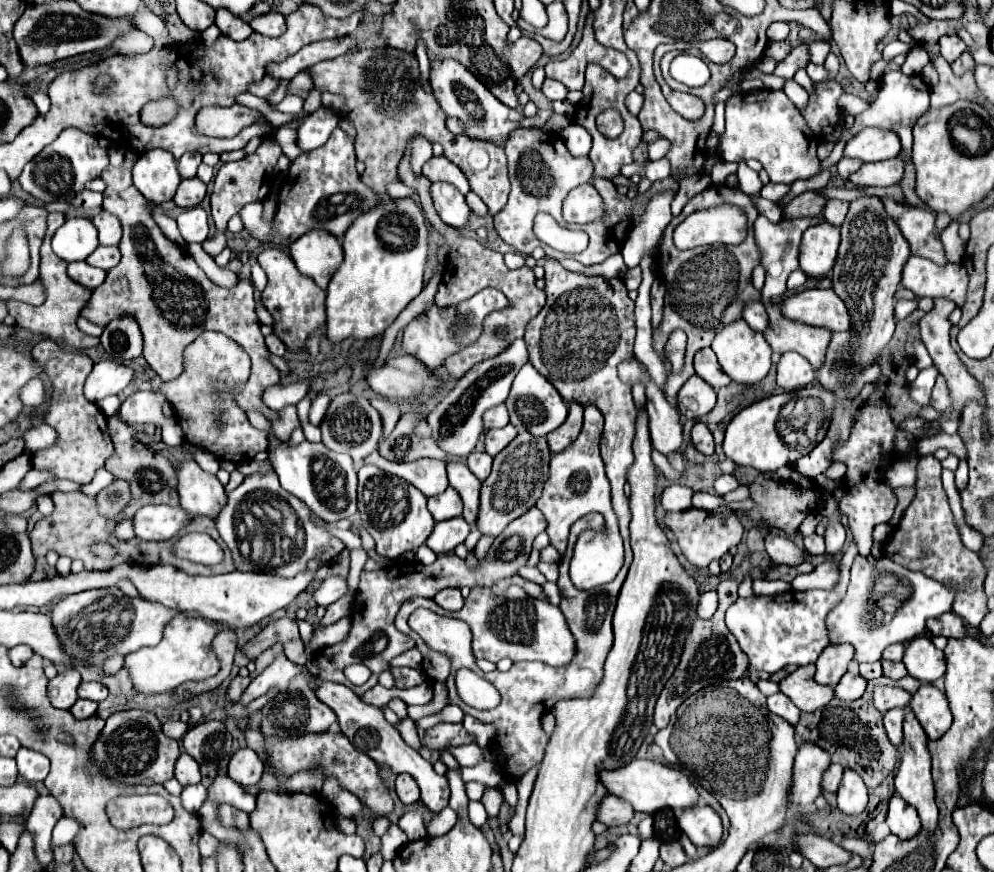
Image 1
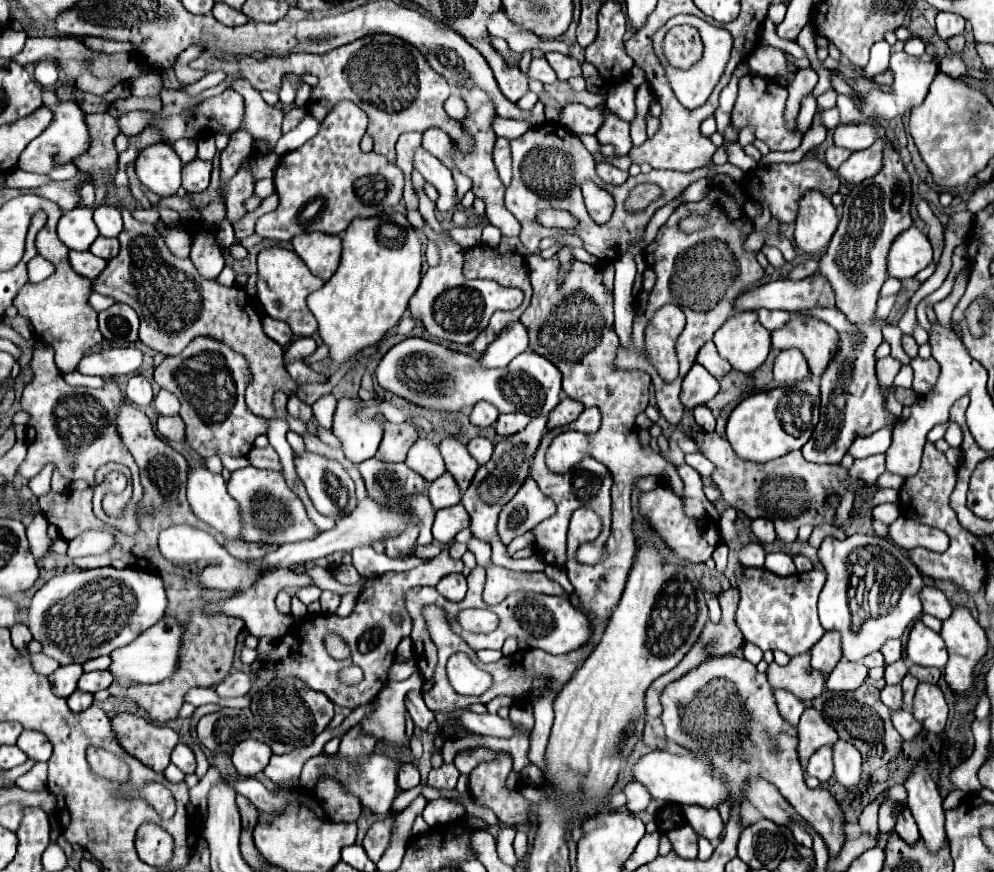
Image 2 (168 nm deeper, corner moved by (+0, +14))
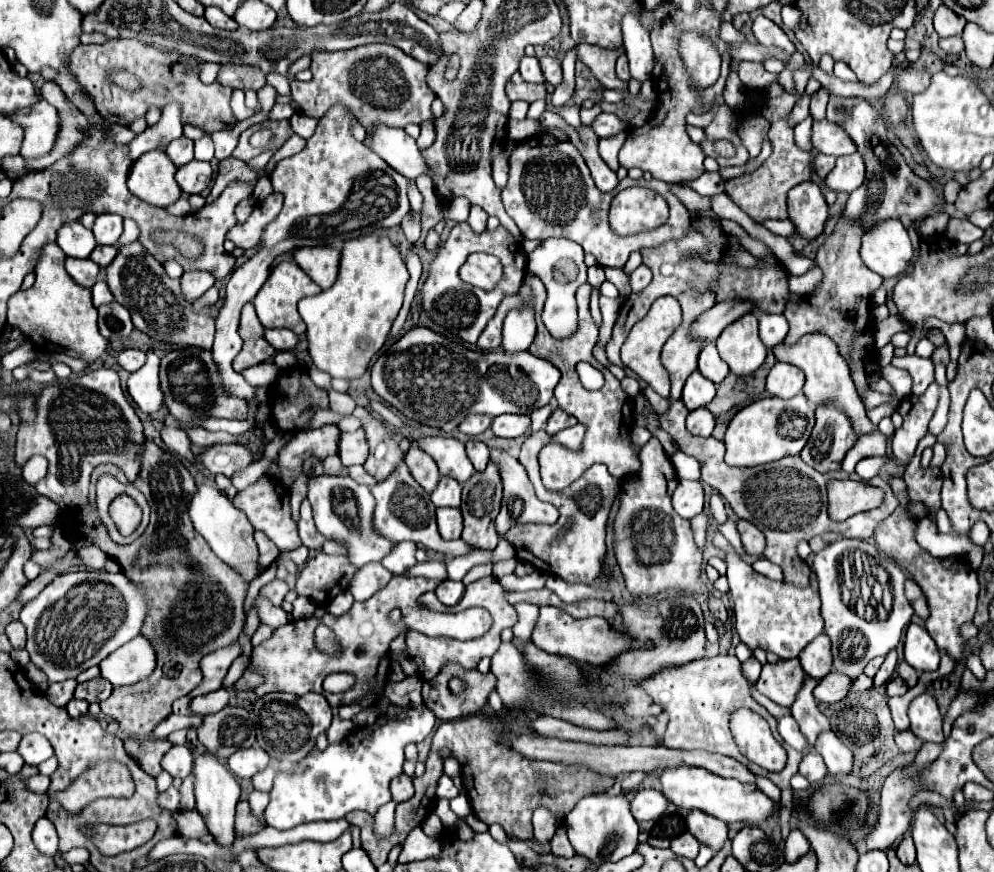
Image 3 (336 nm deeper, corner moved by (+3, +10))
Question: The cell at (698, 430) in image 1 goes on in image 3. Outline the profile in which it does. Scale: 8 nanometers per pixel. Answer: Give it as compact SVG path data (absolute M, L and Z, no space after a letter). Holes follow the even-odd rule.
M699 407L699 409L691 411L689 417L687 417L687 429L689 429L693 435L711 437L713 427L715 427L715 419L713 419L713 415L709 413L709 409L705 409L705 407Z

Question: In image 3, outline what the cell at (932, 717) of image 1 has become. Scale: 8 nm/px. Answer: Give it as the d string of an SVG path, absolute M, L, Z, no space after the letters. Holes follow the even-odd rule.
M931 693L917 695L909 705L909 719L911 719L911 731L921 737L923 741L941 743L943 741L943 715L939 713L937 701Z

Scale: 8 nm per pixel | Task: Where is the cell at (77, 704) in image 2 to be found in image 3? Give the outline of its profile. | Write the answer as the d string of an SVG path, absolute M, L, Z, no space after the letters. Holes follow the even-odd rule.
M71 699L69 703L67 703L67 713L71 715L71 717L81 717L81 715L87 715L87 707L89 707L89 703L87 701L81 701L81 699Z

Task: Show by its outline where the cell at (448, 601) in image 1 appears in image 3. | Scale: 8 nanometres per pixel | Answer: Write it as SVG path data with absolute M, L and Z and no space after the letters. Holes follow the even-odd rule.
M445 579L439 583L439 587L435 589L435 595L439 597L439 601L443 605L457 605L459 599L463 597L463 591L465 591L465 585L461 581L451 581L451 579Z

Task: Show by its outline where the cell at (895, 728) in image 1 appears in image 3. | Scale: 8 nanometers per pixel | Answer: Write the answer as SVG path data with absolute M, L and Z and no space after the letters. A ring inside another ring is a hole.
M907 729L907 731L897 731L897 733L895 733L895 743L897 743L897 747L899 747L901 751L905 751L905 753L909 753L909 751L919 751L921 745L923 745L923 741L921 741L919 737L915 737L915 733L911 733L909 729Z

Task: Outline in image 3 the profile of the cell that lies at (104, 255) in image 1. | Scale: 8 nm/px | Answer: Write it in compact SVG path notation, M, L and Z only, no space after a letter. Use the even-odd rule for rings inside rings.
M97 245L95 249L93 249L93 253L91 253L91 259L99 265L99 267L107 267L113 259L115 259L115 255L117 255L117 247L103 247L103 245Z

